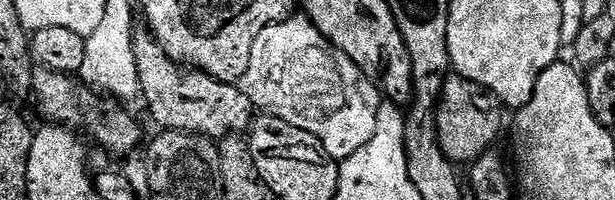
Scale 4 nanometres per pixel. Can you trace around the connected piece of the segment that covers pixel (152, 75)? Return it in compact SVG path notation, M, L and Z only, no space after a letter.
M148 28L134 32L135 67L141 84L140 96L145 97L149 113L161 124L162 130L174 129L196 133L198 137L224 139L229 134L244 134L255 120L251 99L237 85L228 85L198 69L178 65L159 47Z

